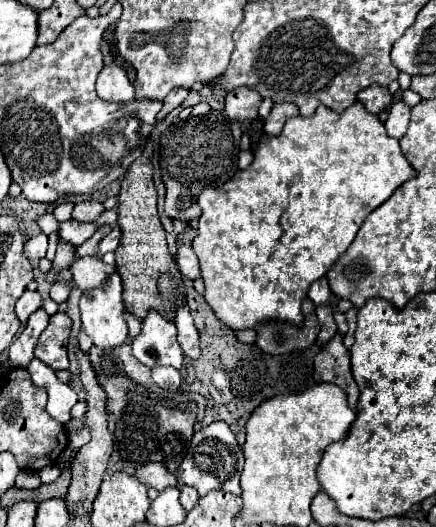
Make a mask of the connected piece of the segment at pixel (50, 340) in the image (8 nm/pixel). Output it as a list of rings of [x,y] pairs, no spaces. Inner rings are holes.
[[[56,313],[50,317],[48,327],[42,331],[34,355],[52,367],[54,371],[68,369],[68,355],[66,355],[66,345],[70,337],[70,327],[72,321],[66,313]]]

